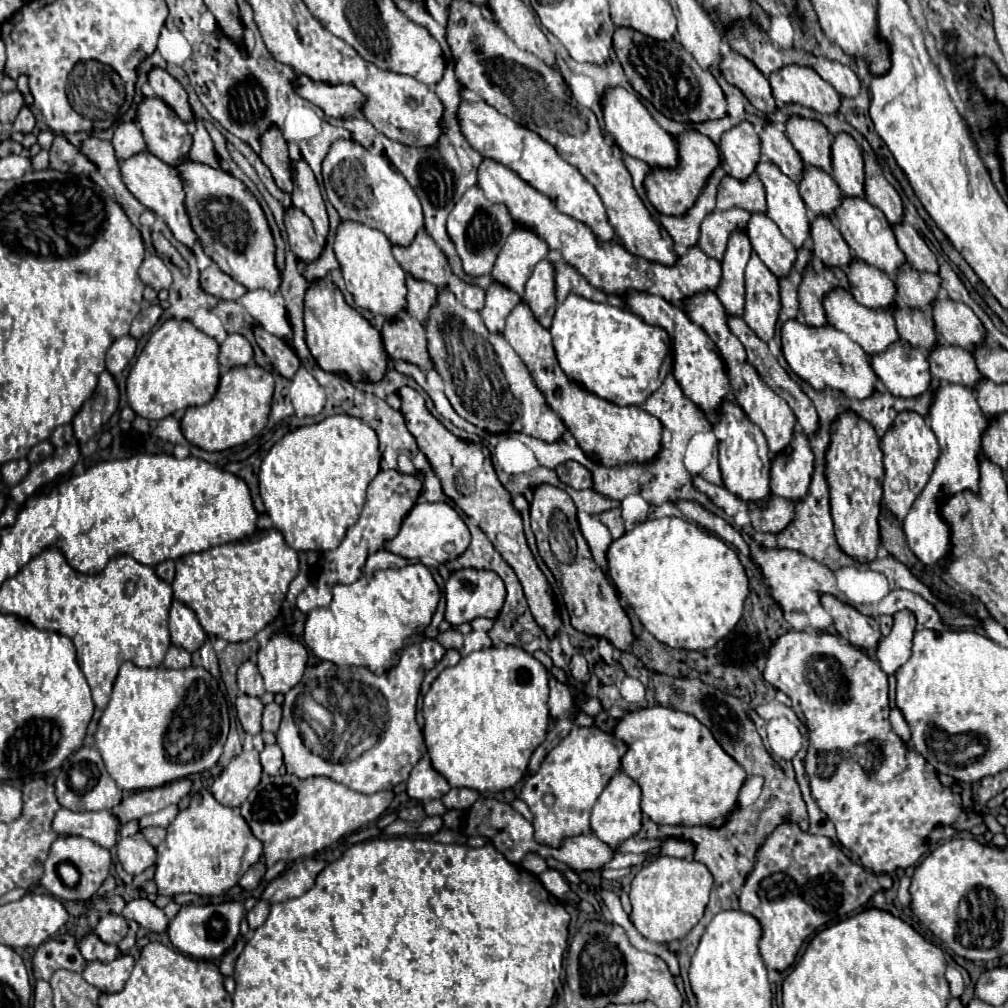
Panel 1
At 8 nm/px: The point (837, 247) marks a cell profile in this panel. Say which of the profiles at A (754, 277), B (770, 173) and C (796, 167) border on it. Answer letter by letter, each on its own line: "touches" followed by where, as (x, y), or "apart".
A: apart
B: touches (810, 226)
C: apart

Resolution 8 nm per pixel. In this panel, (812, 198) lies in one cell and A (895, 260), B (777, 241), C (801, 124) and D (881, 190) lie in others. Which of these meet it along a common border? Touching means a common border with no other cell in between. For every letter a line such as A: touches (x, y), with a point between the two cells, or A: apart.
A: touches (838, 206)
B: apart
C: touches (819, 168)
D: apart

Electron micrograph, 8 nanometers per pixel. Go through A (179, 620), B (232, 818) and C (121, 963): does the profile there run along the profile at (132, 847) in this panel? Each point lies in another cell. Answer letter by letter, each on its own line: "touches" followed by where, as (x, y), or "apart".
A: apart
B: touches (156, 856)
C: apart

